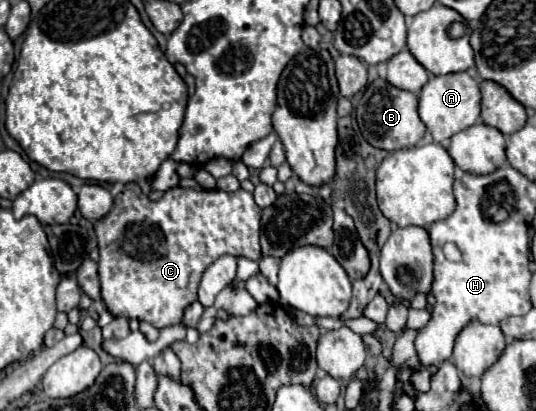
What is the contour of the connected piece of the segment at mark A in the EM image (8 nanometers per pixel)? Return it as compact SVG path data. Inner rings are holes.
M467 73L431 75L419 95L419 117L437 143L471 127L479 119L479 111L481 111L479 85Z

